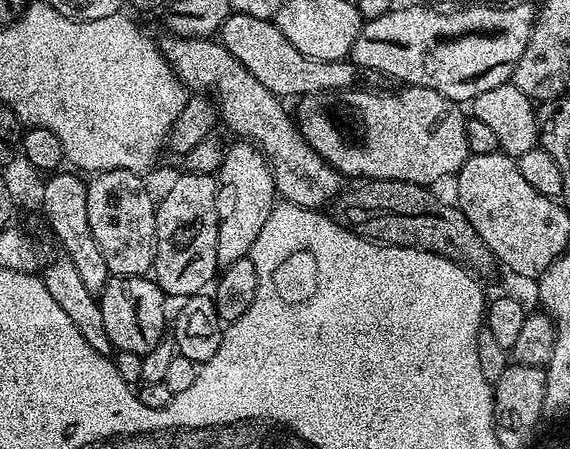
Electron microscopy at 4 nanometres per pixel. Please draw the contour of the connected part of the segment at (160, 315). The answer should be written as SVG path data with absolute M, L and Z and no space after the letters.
M110 277L99 296L103 324L107 327L107 336L111 336L117 350L126 350L145 355L151 352L167 334L167 314L165 318L165 302L167 295L160 290L152 277L123 278Z

